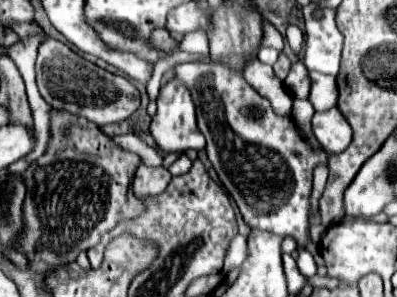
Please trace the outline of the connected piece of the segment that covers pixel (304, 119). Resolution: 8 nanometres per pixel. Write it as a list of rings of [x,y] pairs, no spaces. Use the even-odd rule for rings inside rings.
[[[294,99],[292,117],[294,117],[294,121],[296,121],[300,133],[302,133],[302,135],[312,143],[312,145],[320,147],[320,143],[314,139],[312,129],[310,129],[310,119],[312,119],[312,115],[314,115],[314,109],[312,109],[312,105],[310,105],[308,99]]]

